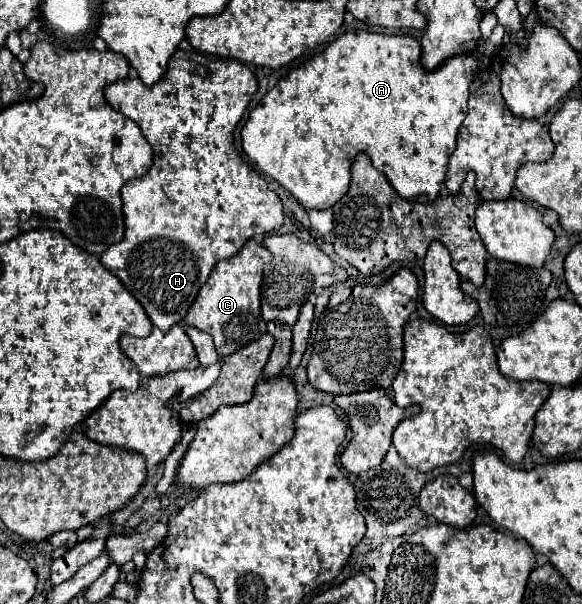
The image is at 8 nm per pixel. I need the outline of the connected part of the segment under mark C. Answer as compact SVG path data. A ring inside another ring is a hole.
M250 238L236 256L222 260L214 266L206 284L200 288L194 304L184 316L182 324L208 332L214 338L218 354L222 356L228 356L238 348L250 344L252 340L264 336L266 322L260 316L260 282L262 282L262 268L270 260L272 254L254 238Z

